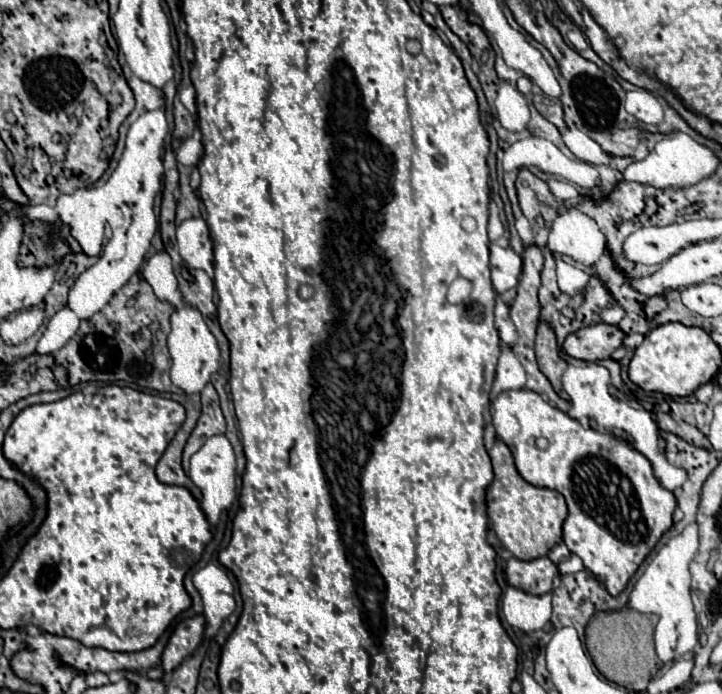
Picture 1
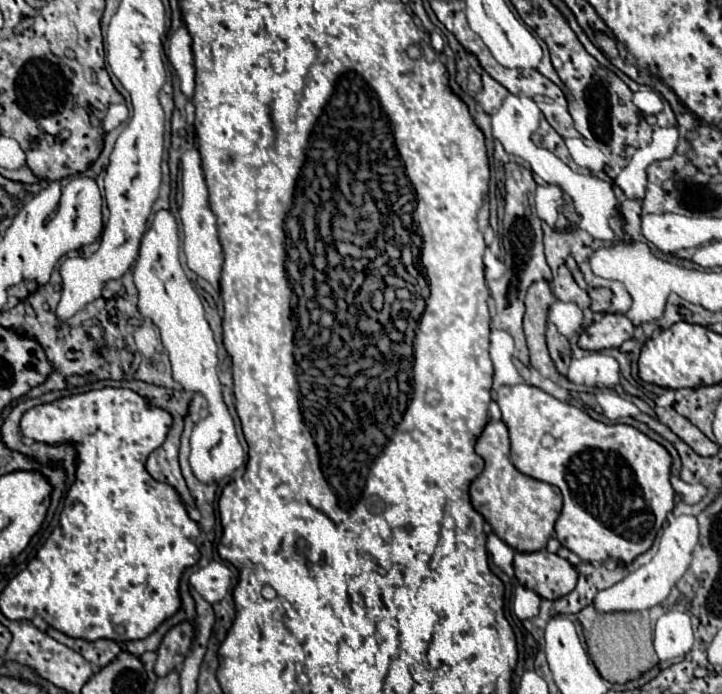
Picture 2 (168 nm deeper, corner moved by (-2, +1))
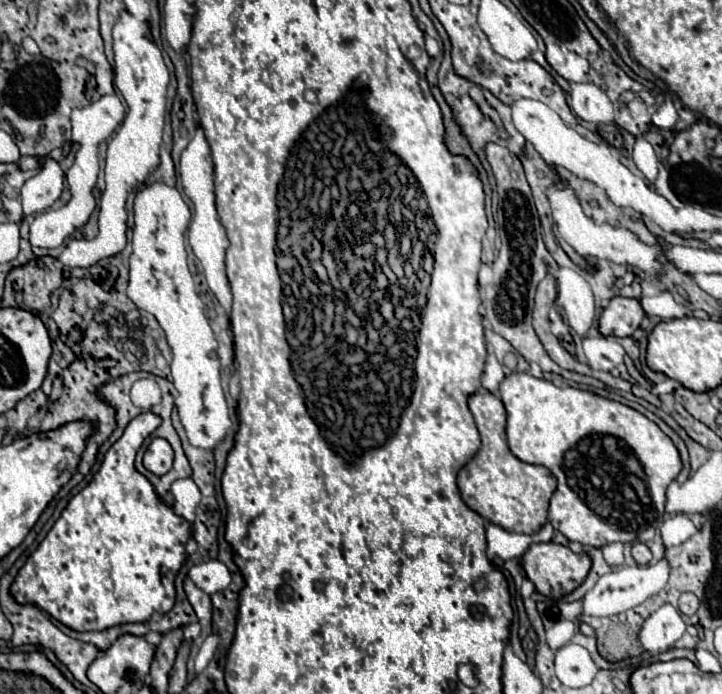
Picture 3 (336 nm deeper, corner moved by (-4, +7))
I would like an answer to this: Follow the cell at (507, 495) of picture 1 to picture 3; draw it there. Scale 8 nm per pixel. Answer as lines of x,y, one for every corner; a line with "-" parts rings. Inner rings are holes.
479,391
469,397
469,409
481,433
481,449
457,475
463,501
483,519
503,527
505,531
525,535
537,533
547,523
549,501
557,489
557,479
549,469
523,463
509,451
505,435
507,413
501,399
493,397
487,391

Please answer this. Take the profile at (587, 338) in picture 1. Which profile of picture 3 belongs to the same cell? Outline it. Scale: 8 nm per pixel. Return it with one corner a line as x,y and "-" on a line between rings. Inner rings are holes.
613,297
599,317
599,333
603,337
631,337
643,317
645,311
637,299

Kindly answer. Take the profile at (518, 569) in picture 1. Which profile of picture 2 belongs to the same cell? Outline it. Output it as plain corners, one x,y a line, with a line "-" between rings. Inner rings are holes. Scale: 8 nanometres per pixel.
547,549
533,551
533,553
515,553
513,565
515,565
515,577
519,579
519,583
525,585
527,589
533,589
543,599
553,601
553,599
559,599
575,589
577,569
567,559
561,559
559,555
549,553

